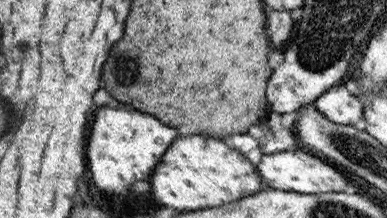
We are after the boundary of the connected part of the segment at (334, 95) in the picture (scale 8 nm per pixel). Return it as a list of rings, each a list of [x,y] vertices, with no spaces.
[[[344,85],[329,89],[313,104],[330,121],[340,125],[354,126],[364,115],[363,102]]]

